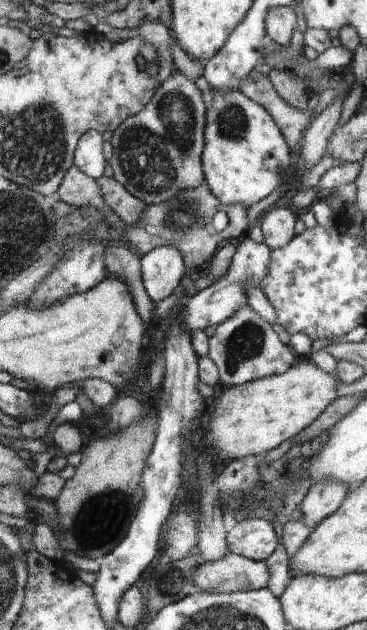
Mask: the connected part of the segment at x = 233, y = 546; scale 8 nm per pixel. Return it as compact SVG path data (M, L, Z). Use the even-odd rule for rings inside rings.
M264 519L239 521L226 535L226 545L232 554L266 562L280 541L279 530Z

